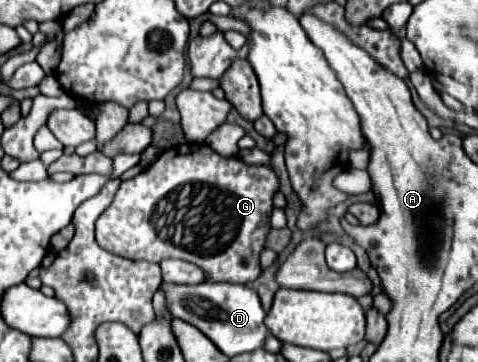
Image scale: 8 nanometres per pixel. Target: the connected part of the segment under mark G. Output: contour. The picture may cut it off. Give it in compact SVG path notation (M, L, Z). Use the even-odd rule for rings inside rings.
M183 143L165 149L149 169L121 183L113 203L95 223L95 239L101 249L113 255L135 255L147 251L185 255L185 261L197 263L209 275L209 281L255 281L261 275L259 255L265 249L267 233L271 231L269 217L273 211L273 195L277 191L279 177L269 165L247 165L239 157L223 157L207 143Z

